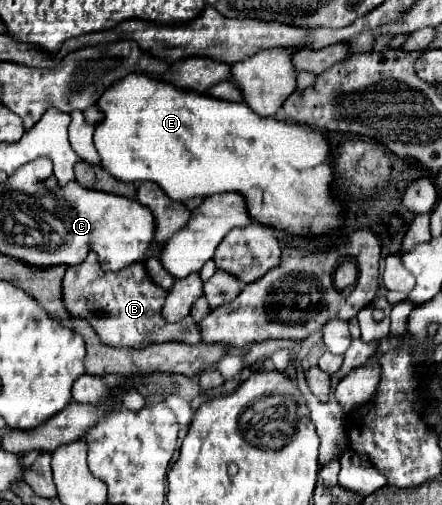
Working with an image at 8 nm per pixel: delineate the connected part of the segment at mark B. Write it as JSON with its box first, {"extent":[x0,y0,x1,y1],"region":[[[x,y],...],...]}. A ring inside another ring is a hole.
{"extent":[63,251,203,349],"region":[[[89,251],[87,259],[83,263],[69,265],[65,271],[65,277],[63,277],[63,305],[65,305],[65,309],[69,311],[71,317],[85,319],[95,329],[101,343],[105,343],[109,347],[143,349],[143,347],[153,345],[153,343],[169,343],[169,341],[199,345],[203,339],[201,339],[201,331],[199,331],[193,317],[183,317],[181,321],[171,323],[161,315],[161,307],[163,307],[165,299],[167,299],[167,291],[161,289],[153,279],[149,279],[149,273],[147,273],[143,263],[134,263],[127,269],[118,272],[103,271],[95,251]]]}

